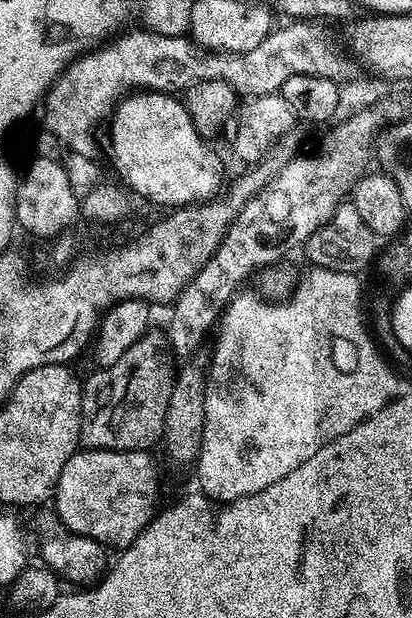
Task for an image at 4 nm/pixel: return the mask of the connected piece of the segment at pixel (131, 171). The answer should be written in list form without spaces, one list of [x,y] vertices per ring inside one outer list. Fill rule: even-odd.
[[[132,91],[112,109],[110,122],[112,130],[108,133],[108,153],[112,156],[115,176],[133,194],[145,197],[156,205],[179,207],[210,201],[221,192],[220,161],[211,149],[209,142],[201,137],[186,111],[183,100],[167,93],[155,91]]]

